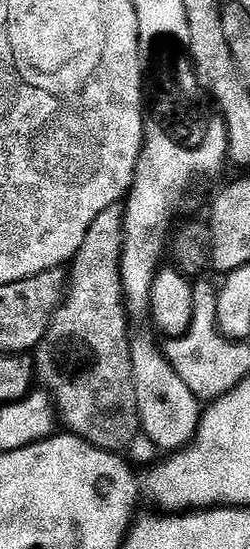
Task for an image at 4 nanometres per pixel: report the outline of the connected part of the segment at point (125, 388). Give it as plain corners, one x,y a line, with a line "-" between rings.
114,204
94,220
93,226
89,226
89,234
85,234
85,242
81,242
81,250
77,250
70,265
69,283
63,302
55,311
45,338
41,338
33,353
38,383
54,402
62,427
64,424
67,427
64,429
70,435
80,436
95,448
116,454
126,453
133,438
141,435
131,361
133,333
127,329
129,313
123,298
123,283
119,273
119,262
123,258
124,215
124,205

